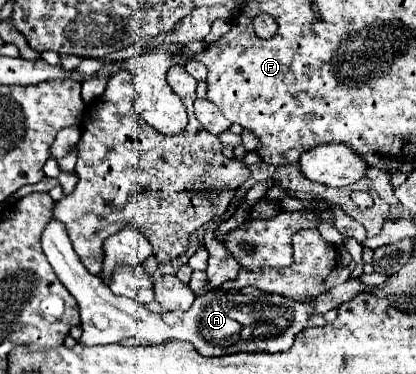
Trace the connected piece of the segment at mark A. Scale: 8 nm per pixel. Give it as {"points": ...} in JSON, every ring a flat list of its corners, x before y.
{"points":[[56,219,48,223,42,235,42,249,52,269,56,271,58,279,64,283,64,287,68,287,68,291,78,301,80,317,82,317,80,327,84,331,80,343,86,345,120,343,122,339,144,339,152,345,158,345,164,343,166,339,180,339,192,343,196,351,206,357,218,357,224,353,242,353,242,351,280,353,290,349,294,337,306,329,310,311,326,313,334,307,340,307,344,301,350,301,364,293,372,293,376,289,374,285,362,283,358,277,350,277,348,281,336,285,326,295,322,295,322,299,318,299,314,307,310,307,310,303,298,303,268,293,242,295,242,293,208,291,206,295,196,297,188,311,170,311,166,315,158,315,158,313,150,313,138,301,114,295,100,275,90,275,82,265,82,261,78,259,78,255,74,253,66,229]]}

